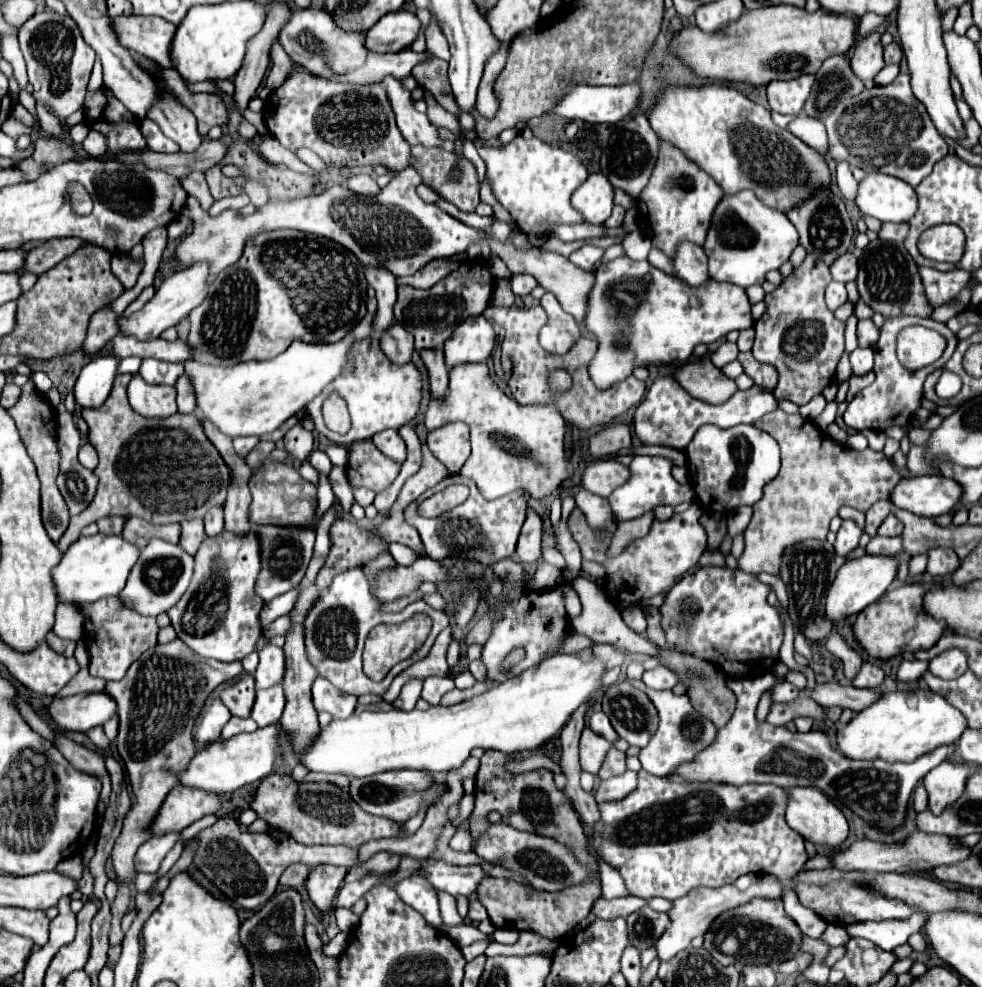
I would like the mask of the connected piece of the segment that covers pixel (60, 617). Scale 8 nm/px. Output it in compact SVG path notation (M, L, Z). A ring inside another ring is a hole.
M58 604L56 608L56 624L54 632L66 640L78 642L82 638L82 626L84 626L84 614L74 604Z

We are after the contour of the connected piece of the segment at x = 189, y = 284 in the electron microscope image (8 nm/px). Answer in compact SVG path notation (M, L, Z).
M194 264L190 268L174 272L160 284L154 298L148 300L138 312L132 312L130 316L120 316L118 332L124 336L134 336L138 340L154 340L166 328L176 326L198 304L202 304L202 296L206 296L206 288L208 288L208 264Z

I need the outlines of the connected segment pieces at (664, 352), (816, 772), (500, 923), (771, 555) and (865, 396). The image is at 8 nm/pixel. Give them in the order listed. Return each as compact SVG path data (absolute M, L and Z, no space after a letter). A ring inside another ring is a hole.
M618 258L610 264L602 264L596 270L596 284L588 300L588 314L586 314L586 328L596 336L598 340L598 352L594 360L590 362L590 378L594 386L600 390L608 390L614 384L622 382L632 374L636 366L644 364L674 364L674 362L686 362L692 356L692 350L696 344L712 344L718 338L726 336L730 330L744 330L752 326L752 314L750 314L750 302L742 288L716 282L712 280L708 286L692 288L686 282L678 280L676 276L664 274L662 270L654 268L648 262L634 262L630 258Z
M768 672L748 680L728 680L728 686L738 698L738 708L732 720L718 730L714 744L704 748L694 760L680 764L668 778L690 780L690 782L714 782L714 784L776 784L782 788L814 786L820 788L828 798L844 804L856 816L860 816L872 828L890 834L904 826L908 800L914 786L940 762L954 754L954 746L936 748L934 752L910 762L910 764L886 764L884 760L850 760L844 758L826 738L824 732L810 730L806 734L790 732L784 726L758 724L756 706L760 696L776 686L778 678Z
M488 876L478 886L478 894L480 894L480 902L488 910L488 916L496 928L532 930L544 938L558 940L558 938L566 936L566 932L574 930L588 916L594 900L602 892L600 892L600 880L594 880L594 882L588 882L582 886L570 886L560 892L538 892L538 890L526 888L514 880L508 880L508 878Z
M780 408L754 422L754 426L768 432L782 450L780 474L764 486L764 496L754 504L754 516L744 532L744 552L738 558L738 568L750 574L776 574L780 568L780 558L786 546L816 538L826 540L830 520L838 514L842 506L858 508L866 512L874 502L890 496L890 488L898 484L900 476L892 468L884 452L874 452L870 448L858 452L844 444L828 440L828 436L818 430L814 422L806 422L798 414L786 414Z
M904 316L904 318L888 318L886 324L882 326L880 330L880 338L874 346L874 367L875 382L864 388L862 392L858 392L854 396L854 400L848 404L846 408L846 414L844 414L844 422L846 426L850 428L856 428L856 430L864 430L864 428L872 428L872 430L884 430L884 426L892 424L900 414L908 414L912 416L918 408L920 408L920 400L922 400L922 384L926 380L926 376L930 372L934 372L936 368L942 368L950 356L954 354L956 350L956 344L958 344L958 338L954 336L954 332L948 330L946 324L940 324L932 318L916 318L916 316ZM910 324L920 324L920 326L926 326L926 328L932 328L936 332L940 332L942 336L946 336L948 340L948 346L946 346L946 352L942 356L942 360L938 360L938 364L932 364L932 366L926 366L922 370L916 370L916 372L910 372L906 370L896 356L896 339L898 338L898 332Z

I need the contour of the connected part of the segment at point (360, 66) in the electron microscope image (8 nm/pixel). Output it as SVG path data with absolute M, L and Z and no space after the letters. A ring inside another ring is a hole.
M304 8L296 10L294 18L280 30L278 42L286 50L286 54L300 66L308 68L316 76L332 78L332 80L346 80L356 84L374 84L382 82L386 74L392 74L394 78L404 78L410 74L410 70L428 60L432 54L428 52L414 52L410 48L394 52L394 54L378 54L370 52L362 46L362 34L350 34L342 32L332 20L332 16L324 10L316 8Z

